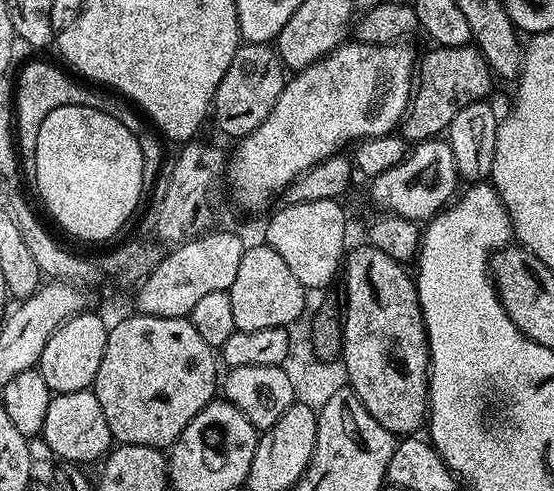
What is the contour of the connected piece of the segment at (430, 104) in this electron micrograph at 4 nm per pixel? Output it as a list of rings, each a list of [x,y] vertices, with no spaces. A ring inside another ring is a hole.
[[[464,44],[454,48],[440,46],[432,49],[419,60],[419,71],[415,76],[415,91],[409,101],[409,111],[399,125],[399,135],[410,142],[437,138],[451,126],[455,114],[463,106],[484,101],[495,85],[495,77],[476,46]]]

